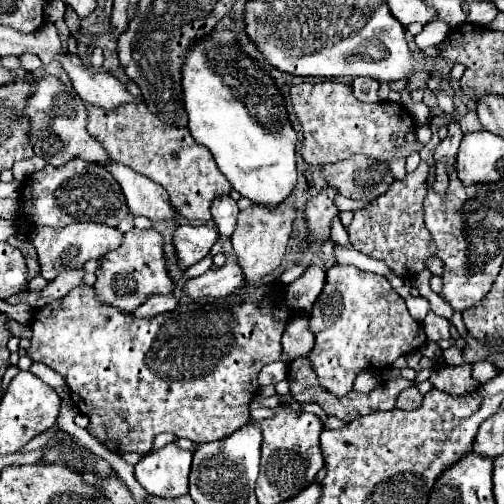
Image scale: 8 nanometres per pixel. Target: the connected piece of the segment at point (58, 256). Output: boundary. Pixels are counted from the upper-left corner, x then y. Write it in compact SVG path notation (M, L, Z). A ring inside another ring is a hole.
M71 223L67 227L41 227L35 225L29 243L35 247L41 275L47 281L53 281L63 269L79 269L89 259L99 259L109 251L115 251L121 245L123 233L119 233L115 227L99 225L99 223Z

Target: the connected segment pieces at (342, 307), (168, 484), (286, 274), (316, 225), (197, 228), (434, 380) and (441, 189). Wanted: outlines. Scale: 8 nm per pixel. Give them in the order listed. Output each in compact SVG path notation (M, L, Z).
M333 265L327 271L325 289L309 315L309 327L315 335L315 347L309 355L313 371L317 373L321 387L335 395L345 395L347 391L351 391L353 379L361 369L389 367L397 357L419 349L427 341L423 327L417 321L413 321L403 297L389 285L389 281L385 277L361 271L353 265Z
M175 443L147 453L135 465L135 477L149 495L179 497L187 493L193 451L183 451Z
M295 265L293 267L289 267L289 269L281 273L281 283L285 283L285 285L293 283L293 281L295 281L304 273L306 268L307 267L303 265Z
M323 187L315 197L305 205L305 223L309 229L311 241L327 241L331 233L331 221L339 215L335 197L339 191L335 187Z
M181 225L173 235L173 243L183 269L201 261L217 241L219 233L213 225Z
M463 363L463 365L443 365L433 369L431 377L429 377L433 389L441 389L447 391L455 397L465 395L469 391L477 391L477 381L473 381L471 377L471 365Z
M435 163L436 167L436 181L435 181L435 192L439 195L445 195L448 187L448 175L446 173L446 166L442 163Z

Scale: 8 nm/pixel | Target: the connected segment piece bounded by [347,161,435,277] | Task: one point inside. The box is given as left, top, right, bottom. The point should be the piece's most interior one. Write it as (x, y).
(391, 229)

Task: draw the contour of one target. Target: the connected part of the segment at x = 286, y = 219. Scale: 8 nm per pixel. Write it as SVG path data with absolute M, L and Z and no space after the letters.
M293 195L287 197L281 205L277 207L265 207L265 205L257 205L253 203L249 209L241 211L237 217L237 229L231 235L231 243L233 243L233 251L239 259L239 265L245 273L245 281L247 283L257 283L259 279L263 279L265 275L273 273L285 255L285 247L289 241L289 233L295 221L295 201Z

